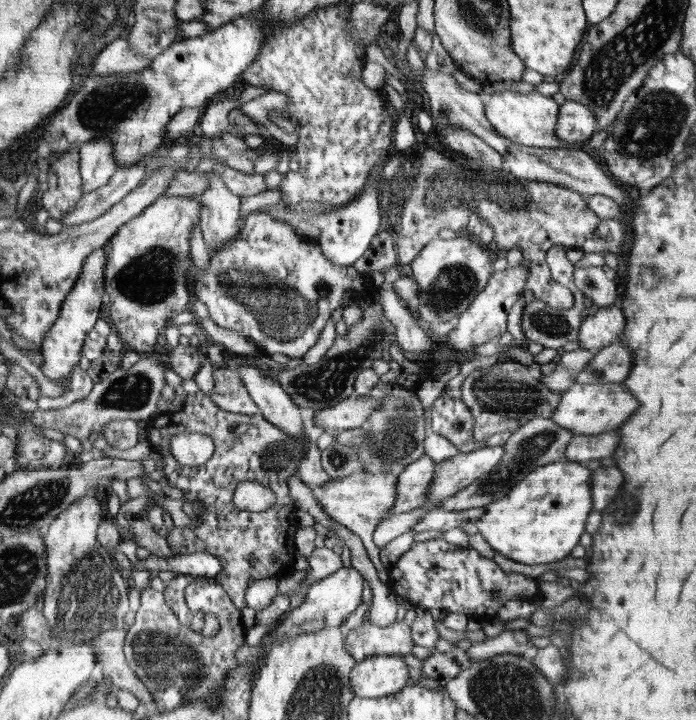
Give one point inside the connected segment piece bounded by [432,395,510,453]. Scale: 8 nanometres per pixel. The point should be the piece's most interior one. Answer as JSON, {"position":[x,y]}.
{"position":[451,418]}

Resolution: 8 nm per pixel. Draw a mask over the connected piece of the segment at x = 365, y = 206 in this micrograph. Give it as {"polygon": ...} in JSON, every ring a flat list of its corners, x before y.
{"polygon":[[381,170,371,173,368,178,368,183,365,190,351,201,346,207,340,210,328,210,328,214,320,215,305,212,301,205,295,204,294,207,285,206,284,203,274,205,272,208,267,208,268,212,275,220,282,220,294,227,297,227,301,221,308,221,320,228,321,233,317,237,318,245,322,246,326,255,335,263,342,266,353,265,370,246,372,239,380,230,380,222,382,222,382,212,380,212,381,200]]}

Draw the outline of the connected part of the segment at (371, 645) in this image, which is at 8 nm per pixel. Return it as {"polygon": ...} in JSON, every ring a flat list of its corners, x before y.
{"polygon":[[404,620,384,627,363,622,349,631,344,638,344,646,347,647,348,654,356,661,361,661,376,655,412,654,414,642,411,626]]}

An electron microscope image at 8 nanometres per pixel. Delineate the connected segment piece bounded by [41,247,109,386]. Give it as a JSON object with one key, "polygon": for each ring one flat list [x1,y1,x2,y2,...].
{"polygon":[[104,247,94,250,84,262,80,277,72,288,67,298,64,298,62,310,58,314,58,320,46,334,42,342,41,353,43,355,42,372,55,383,65,386,65,378,70,377,74,366,81,359,81,350,84,346,87,334,94,329,94,324,99,317,104,315,105,290,104,290,104,265,108,250]]}

